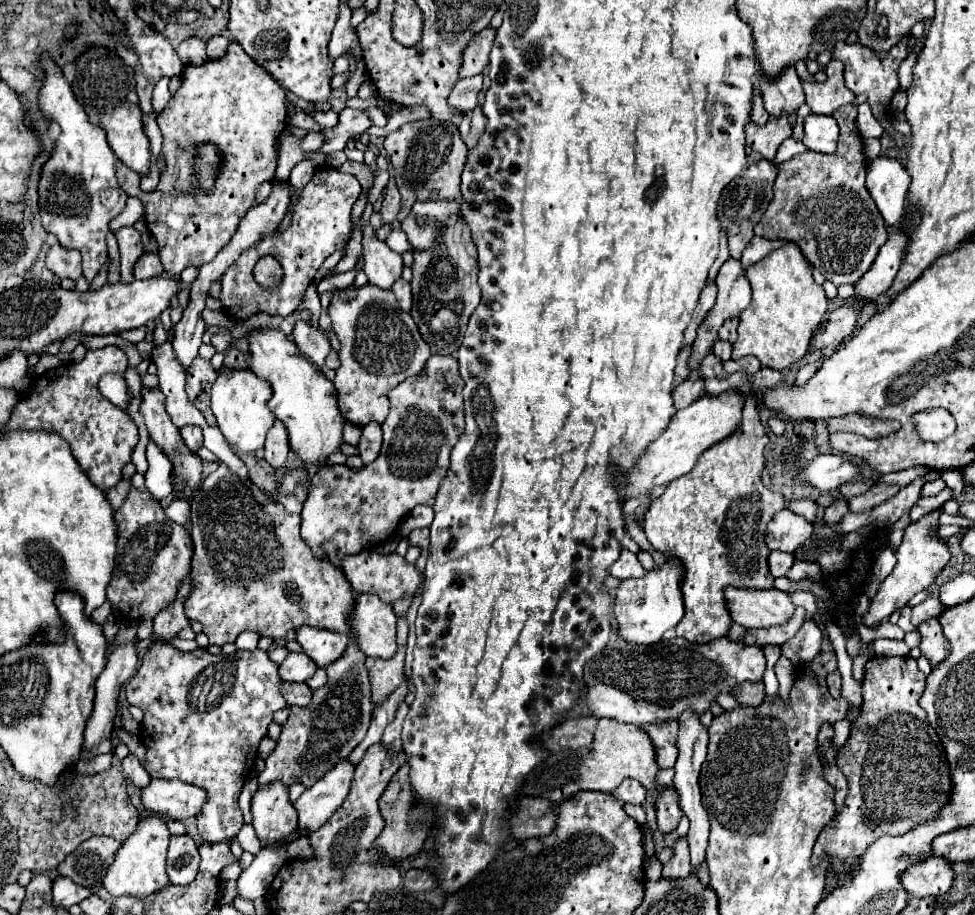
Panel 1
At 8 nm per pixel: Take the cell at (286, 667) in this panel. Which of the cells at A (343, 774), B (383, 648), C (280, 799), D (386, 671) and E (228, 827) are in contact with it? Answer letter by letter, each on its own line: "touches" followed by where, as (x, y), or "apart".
A: apart
B: apart
C: apart
D: apart
E: touches (279, 674)

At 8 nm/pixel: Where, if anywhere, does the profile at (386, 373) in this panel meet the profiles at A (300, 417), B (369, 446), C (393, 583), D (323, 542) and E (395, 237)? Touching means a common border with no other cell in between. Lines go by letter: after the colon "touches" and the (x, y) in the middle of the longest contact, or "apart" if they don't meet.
A: touches (337, 401)
B: touches (372, 422)
C: apart
D: touches (399, 383)
E: apart

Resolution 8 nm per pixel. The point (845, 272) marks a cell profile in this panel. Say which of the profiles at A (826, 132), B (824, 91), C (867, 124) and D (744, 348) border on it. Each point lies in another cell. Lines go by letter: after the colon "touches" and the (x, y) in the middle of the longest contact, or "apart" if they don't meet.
A: touches (836, 141)
B: touches (841, 105)
C: touches (856, 124)
D: touches (799, 249)

